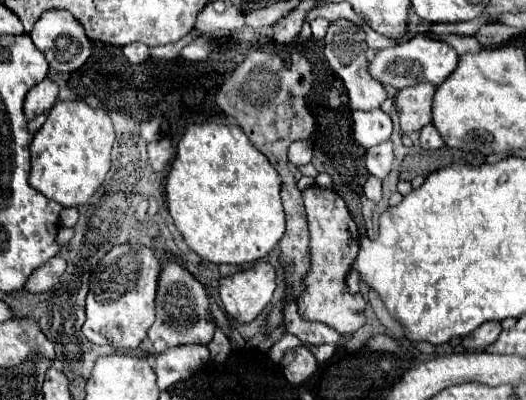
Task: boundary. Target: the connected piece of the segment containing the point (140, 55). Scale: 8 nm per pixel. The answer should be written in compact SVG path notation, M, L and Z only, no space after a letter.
M131 43L122 49L126 59L133 64L141 64L148 60L150 57L149 48L145 49L143 43Z

